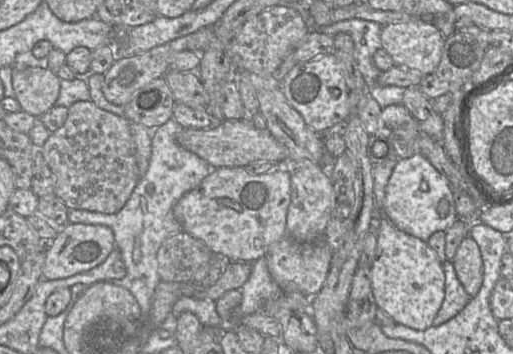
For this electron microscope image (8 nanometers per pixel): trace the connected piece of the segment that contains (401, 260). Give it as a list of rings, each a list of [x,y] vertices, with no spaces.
[[[386,161],[373,166],[375,217],[371,231],[377,232],[377,246],[370,267],[372,292],[377,307],[383,309],[396,324],[425,330],[433,326],[433,320],[443,303],[445,274],[436,252],[427,242],[399,230],[383,214],[386,186],[395,165],[395,161]]]

